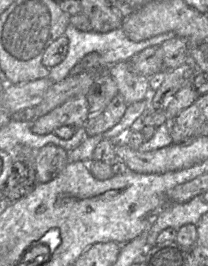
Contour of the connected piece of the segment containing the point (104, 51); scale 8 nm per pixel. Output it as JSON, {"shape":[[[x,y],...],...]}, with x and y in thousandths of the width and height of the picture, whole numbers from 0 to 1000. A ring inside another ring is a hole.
{"shape":[[[327,83],[313,113],[313,135],[327,143],[327,195],[317,214],[269,248],[236,256],[236,297],[250,308],[288,308],[327,289],[337,263],[418,203],[466,195],[490,222],[490,252],[519,252],[587,229],[620,229],[639,211],[678,195],[707,177],[774,173],[793,154],[808,154],[846,135],[837,120],[803,120],[716,143],[692,154],[644,158],[625,150],[587,105],[558,105],[510,124],[462,117],[399,120],[361,105]]]}

